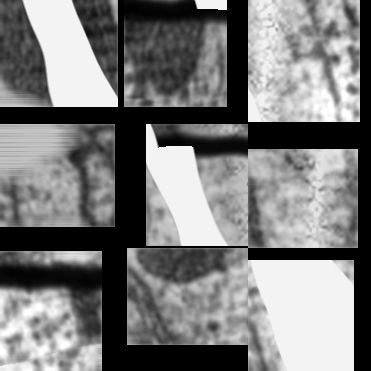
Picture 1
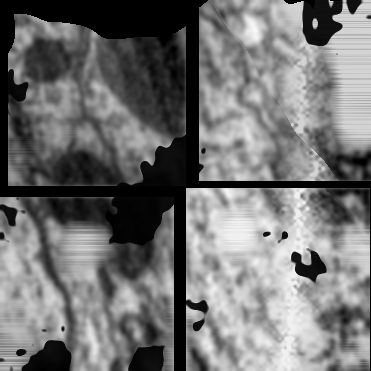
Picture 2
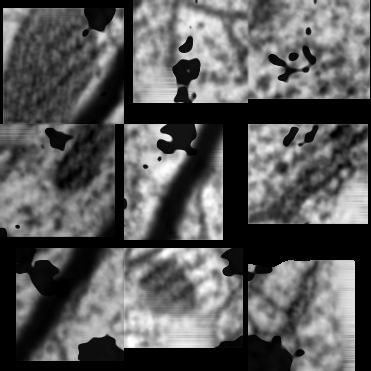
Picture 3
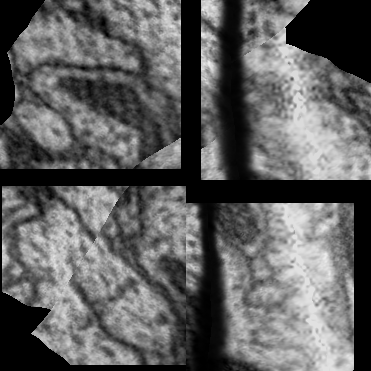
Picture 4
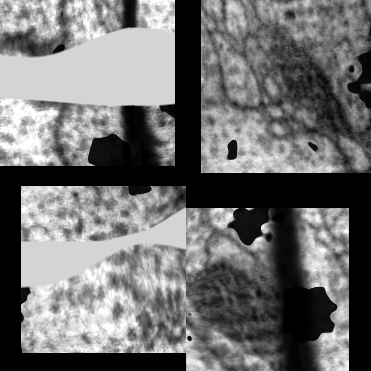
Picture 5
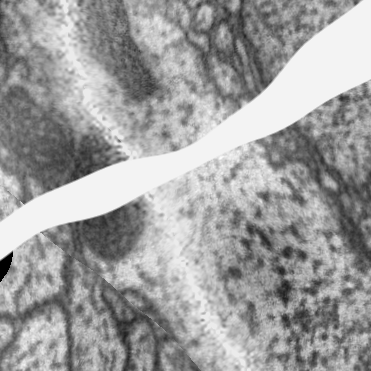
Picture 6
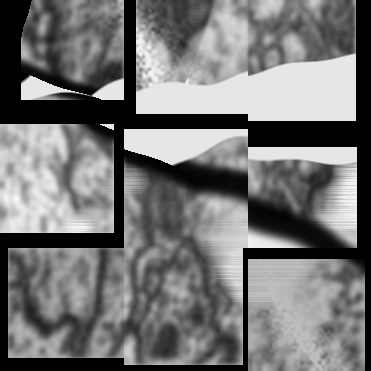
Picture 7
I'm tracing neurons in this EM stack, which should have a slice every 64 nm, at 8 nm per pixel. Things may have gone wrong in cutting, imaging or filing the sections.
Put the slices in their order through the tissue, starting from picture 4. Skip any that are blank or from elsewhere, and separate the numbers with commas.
4, 7, 2, 5, 1, 6, 3

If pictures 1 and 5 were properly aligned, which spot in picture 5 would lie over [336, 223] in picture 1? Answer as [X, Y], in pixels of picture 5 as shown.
[340, 231]

